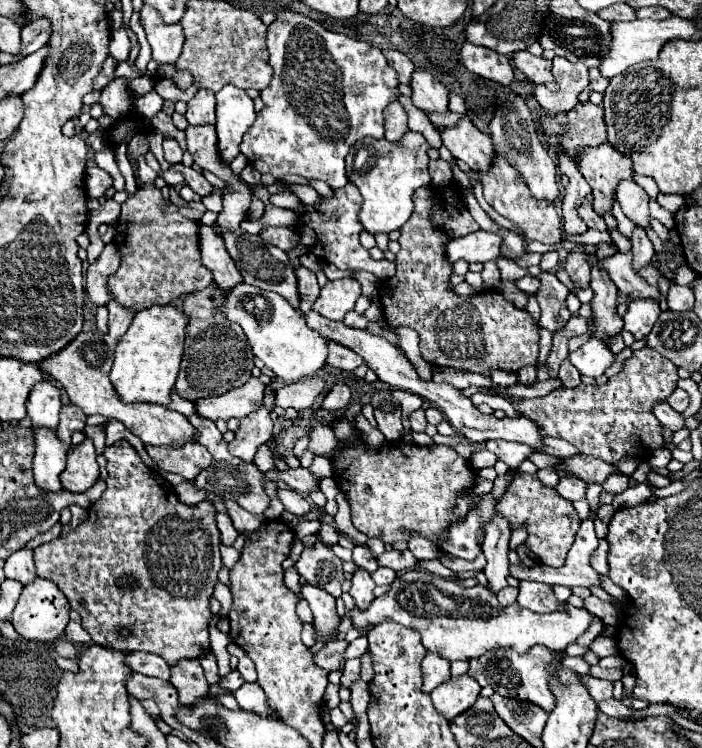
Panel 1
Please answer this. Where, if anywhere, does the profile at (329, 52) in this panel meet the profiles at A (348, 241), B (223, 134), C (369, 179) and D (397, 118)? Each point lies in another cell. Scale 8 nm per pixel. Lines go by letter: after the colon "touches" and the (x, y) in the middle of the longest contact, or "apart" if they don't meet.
A: touches (341, 187)
B: touches (246, 131)
C: touches (350, 150)
D: touches (383, 117)

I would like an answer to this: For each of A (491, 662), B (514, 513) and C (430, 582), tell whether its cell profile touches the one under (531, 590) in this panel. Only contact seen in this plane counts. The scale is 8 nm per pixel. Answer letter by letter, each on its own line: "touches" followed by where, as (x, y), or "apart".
A: apart
B: apart
C: touches (540, 612)

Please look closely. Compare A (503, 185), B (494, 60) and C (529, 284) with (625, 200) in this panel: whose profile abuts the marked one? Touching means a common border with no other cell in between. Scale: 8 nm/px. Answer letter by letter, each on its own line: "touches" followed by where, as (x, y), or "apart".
A: apart
B: apart
C: apart

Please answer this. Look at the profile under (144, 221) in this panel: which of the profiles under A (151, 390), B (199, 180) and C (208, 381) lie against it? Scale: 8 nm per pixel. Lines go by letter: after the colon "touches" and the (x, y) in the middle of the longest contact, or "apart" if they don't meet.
A: touches (153, 305)
B: apart
C: touches (199, 289)

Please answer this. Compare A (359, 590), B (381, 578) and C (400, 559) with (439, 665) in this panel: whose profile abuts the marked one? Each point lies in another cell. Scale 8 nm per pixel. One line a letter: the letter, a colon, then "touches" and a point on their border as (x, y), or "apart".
A: apart
B: apart
C: apart

